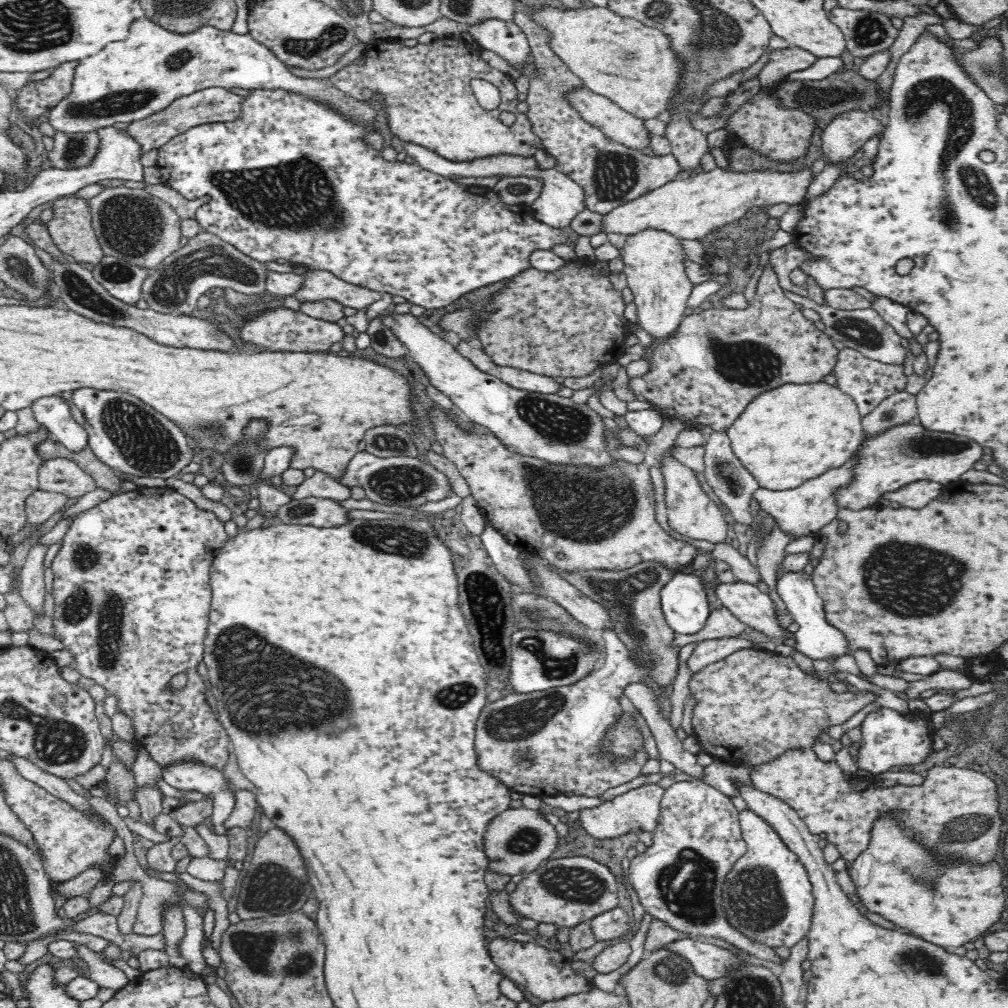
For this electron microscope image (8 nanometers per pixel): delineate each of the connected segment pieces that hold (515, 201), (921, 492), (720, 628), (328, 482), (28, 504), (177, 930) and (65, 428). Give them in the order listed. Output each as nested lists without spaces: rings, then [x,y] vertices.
[[[517,176],[499,180],[493,190],[507,205],[531,205],[540,198],[542,186],[540,177]]]
[[[933,481],[912,482],[902,489],[887,493],[883,498],[897,502],[903,508],[919,510],[942,494],[943,485]]]
[[[723,606],[712,614],[710,614],[706,624],[696,634],[678,634],[675,633],[673,641],[669,642],[671,648],[684,648],[686,644],[692,642],[702,642],[703,640],[737,637],[746,630],[746,624],[739,622],[733,615]]]
[[[316,469],[314,474],[296,488],[292,499],[316,497],[344,501],[351,498],[351,488],[338,483],[331,474]]]
[[[38,490],[34,492],[25,502],[25,514],[30,529],[38,529],[52,514],[62,508],[66,501],[62,494],[54,494]]]
[[[170,906],[164,912],[164,926],[161,932],[164,937],[163,949],[168,953],[169,966],[184,968],[186,958],[180,953],[180,942],[186,934],[186,923],[183,912],[177,906]]]
[[[55,395],[32,402],[32,408],[36,422],[48,427],[52,438],[70,452],[84,452],[89,447],[88,433],[84,425],[72,417],[67,402]]]

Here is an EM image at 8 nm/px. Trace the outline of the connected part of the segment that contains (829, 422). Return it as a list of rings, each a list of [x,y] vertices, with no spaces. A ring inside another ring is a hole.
[[[823,380],[808,384],[784,384],[774,390],[759,394],[747,405],[746,410],[734,421],[734,424],[730,426],[726,433],[730,439],[733,453],[740,459],[744,468],[754,477],[754,481],[758,483],[758,487],[764,488],[765,490],[790,490],[797,488],[804,482],[813,480],[816,476],[826,474],[826,470],[840,468],[842,464],[846,464],[846,462],[851,460],[856,448],[861,445],[861,440],[865,437],[862,416],[854,399],[844,394],[835,384],[826,384]]]

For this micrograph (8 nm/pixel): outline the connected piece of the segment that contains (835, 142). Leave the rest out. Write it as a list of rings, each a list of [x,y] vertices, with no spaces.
[[[856,109],[841,112],[832,117],[823,129],[822,134],[820,134],[820,141],[822,141],[821,150],[827,157],[826,163],[840,161],[842,164],[874,134],[880,133],[882,136],[884,130],[883,126],[880,126],[880,122],[873,119],[870,113],[864,113],[862,110]]]

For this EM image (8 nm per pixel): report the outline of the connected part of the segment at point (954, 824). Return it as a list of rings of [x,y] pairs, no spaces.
[[[810,747],[793,749],[770,762],[752,765],[749,768],[751,782],[790,805],[813,835],[826,834],[825,839],[838,849],[847,871],[868,848],[874,824],[884,818],[896,820],[914,842],[936,856],[941,868],[954,862],[986,866],[1000,848],[1002,818],[996,809],[996,785],[979,771],[955,766],[934,767],[920,786],[880,785],[876,781],[878,775],[846,775],[835,759],[824,762]]]

